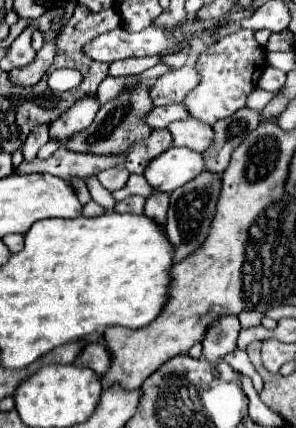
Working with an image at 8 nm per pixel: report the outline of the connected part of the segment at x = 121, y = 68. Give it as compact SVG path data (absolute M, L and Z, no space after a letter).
M145 56L145 58L125 58L117 60L109 66L109 76L135 76L143 70L155 66L161 62L163 56Z

